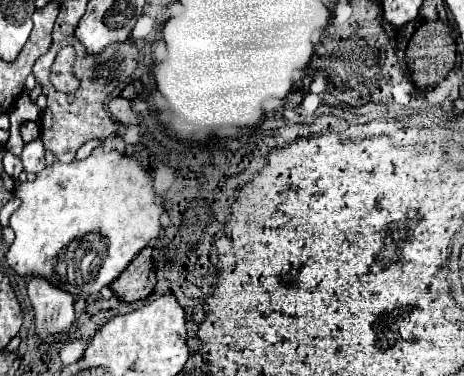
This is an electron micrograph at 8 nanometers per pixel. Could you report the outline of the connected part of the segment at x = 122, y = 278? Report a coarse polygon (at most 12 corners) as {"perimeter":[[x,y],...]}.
{"perimeter":[[151,247],[109,285],[123,301],[155,287]]}

